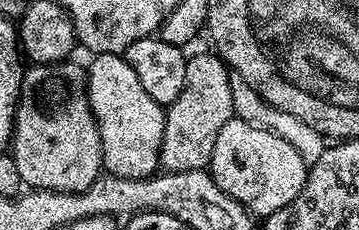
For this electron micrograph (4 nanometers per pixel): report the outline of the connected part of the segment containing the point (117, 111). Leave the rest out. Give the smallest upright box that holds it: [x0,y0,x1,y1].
[86,54,166,178]

